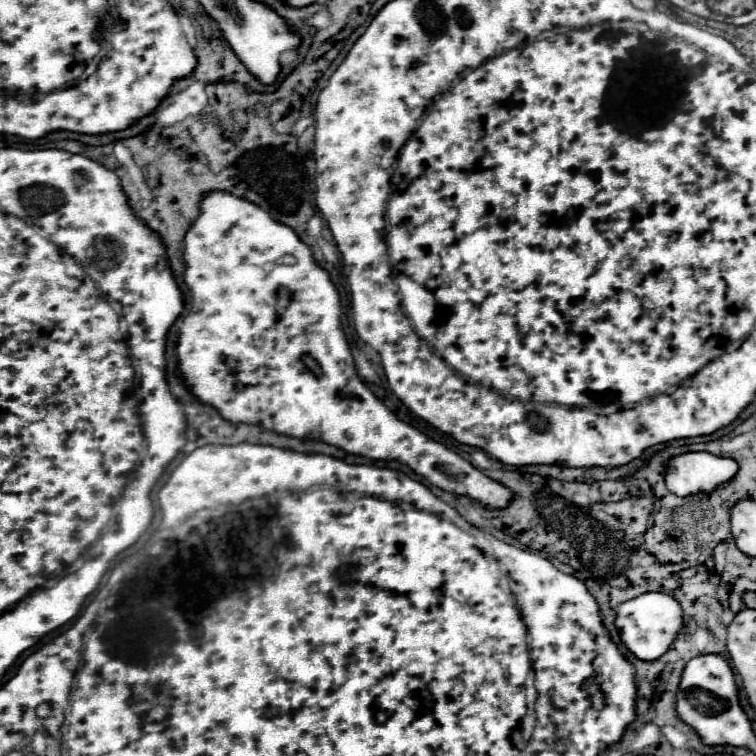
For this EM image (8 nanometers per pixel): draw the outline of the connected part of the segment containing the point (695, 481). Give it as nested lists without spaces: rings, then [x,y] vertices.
[[[686,452],[680,456],[672,456],[666,460],[666,470],[664,470],[664,482],[670,492],[676,496],[688,496],[688,494],[698,494],[698,492],[712,492],[716,486],[728,482],[738,470],[736,462],[732,458],[720,458],[708,452]]]

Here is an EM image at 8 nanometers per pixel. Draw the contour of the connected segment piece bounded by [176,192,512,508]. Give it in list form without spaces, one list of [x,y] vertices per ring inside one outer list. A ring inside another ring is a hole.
[[[212,192],[212,194],[204,196],[200,216],[192,224],[192,228],[188,230],[188,234],[184,238],[184,244],[186,244],[186,248],[184,248],[184,262],[186,262],[184,280],[186,280],[188,288],[190,288],[192,304],[190,304],[188,316],[182,320],[180,342],[176,346],[176,354],[178,354],[178,362],[180,362],[182,380],[192,388],[192,392],[198,396],[200,402],[212,404],[230,422],[246,422],[246,424],[258,424],[260,422],[266,430],[296,436],[296,438],[316,438],[316,440],[322,440],[326,444],[334,444],[334,446],[338,446],[338,448],[342,448],[342,450],[346,450],[350,454],[360,454],[360,456],[366,456],[366,458],[372,458],[372,460],[398,460],[402,464],[408,464],[416,474],[430,480],[434,486],[438,486],[442,490],[448,490],[448,492],[454,492],[454,494],[466,494],[466,496],[478,500],[480,504],[484,504],[488,508],[508,506],[508,502],[512,500],[512,494],[508,494],[508,488],[504,488],[498,482],[484,476],[478,468],[474,468],[470,462],[466,462],[456,452],[448,450],[446,446],[442,446],[442,444],[430,440],[430,438],[426,438],[416,428],[400,422],[372,394],[372,390],[358,378],[356,368],[354,368],[354,360],[352,360],[352,352],[350,352],[346,336],[342,332],[340,296],[338,296],[334,284],[330,282],[328,272],[322,270],[314,262],[312,250],[294,234],[294,230],[290,230],[288,226],[284,226],[280,222],[274,222],[268,212],[260,210],[258,206],[252,206],[252,202],[244,202],[244,198],[236,198],[234,194],[228,194],[228,192]],[[286,276],[294,276],[294,280],[290,280],[286,284]]]

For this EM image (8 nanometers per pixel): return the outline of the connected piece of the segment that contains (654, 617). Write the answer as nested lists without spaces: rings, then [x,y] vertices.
[[[646,592],[642,596],[636,596],[628,602],[622,602],[616,608],[616,628],[620,632],[622,644],[640,660],[656,660],[660,658],[676,634],[682,628],[682,610],[680,604],[662,592]]]

